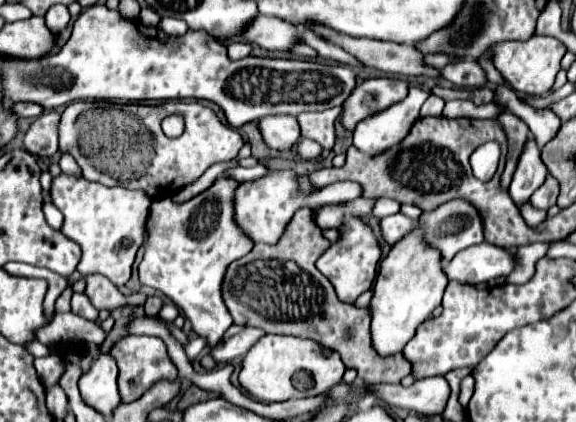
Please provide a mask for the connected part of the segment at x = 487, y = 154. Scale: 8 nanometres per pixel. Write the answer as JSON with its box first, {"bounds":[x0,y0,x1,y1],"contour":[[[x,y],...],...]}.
{"bounds":[471,141,501,181],"contour":[[[489,141],[485,145],[481,145],[473,155],[471,155],[471,167],[473,173],[481,179],[481,181],[489,181],[495,171],[497,171],[497,163],[499,163],[499,155],[501,149],[495,141]]]}

